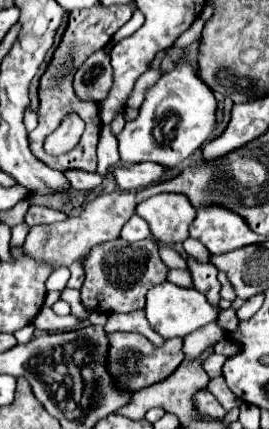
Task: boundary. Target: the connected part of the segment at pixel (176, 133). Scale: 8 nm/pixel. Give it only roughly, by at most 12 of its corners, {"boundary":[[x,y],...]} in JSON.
{"boundary":[[185,64],[125,124],[125,164],[173,168],[215,130],[217,100]]}

